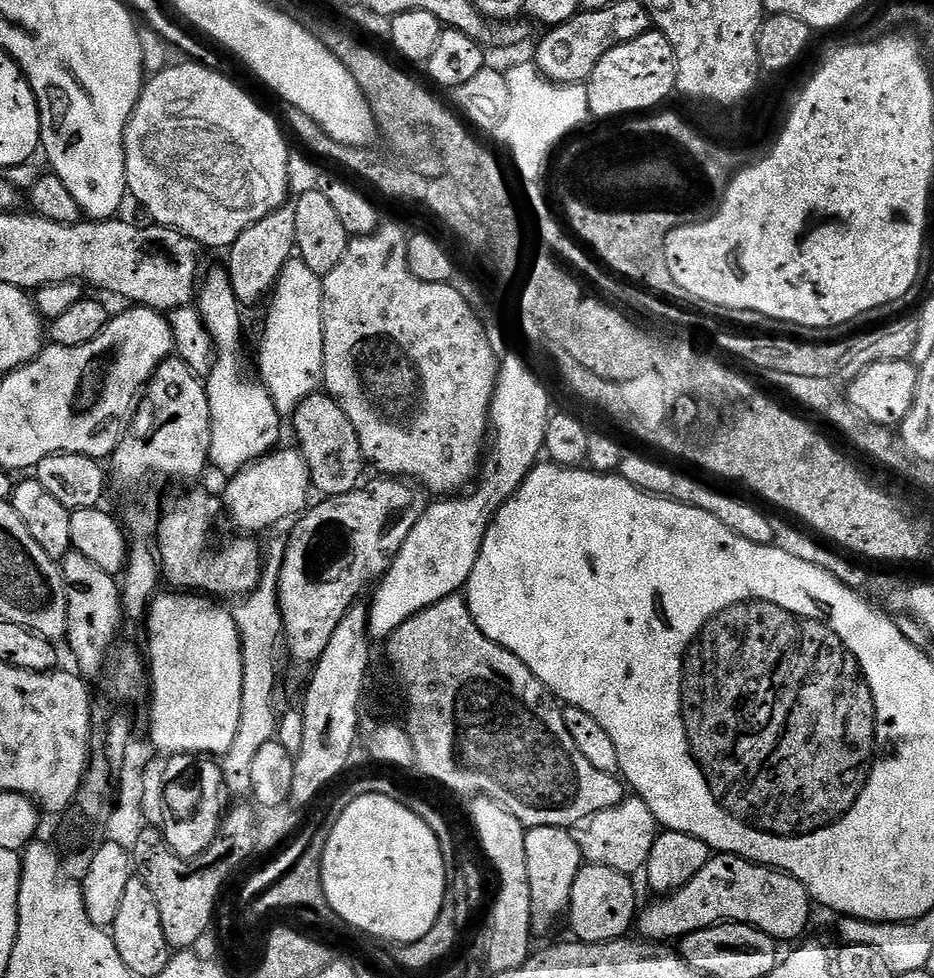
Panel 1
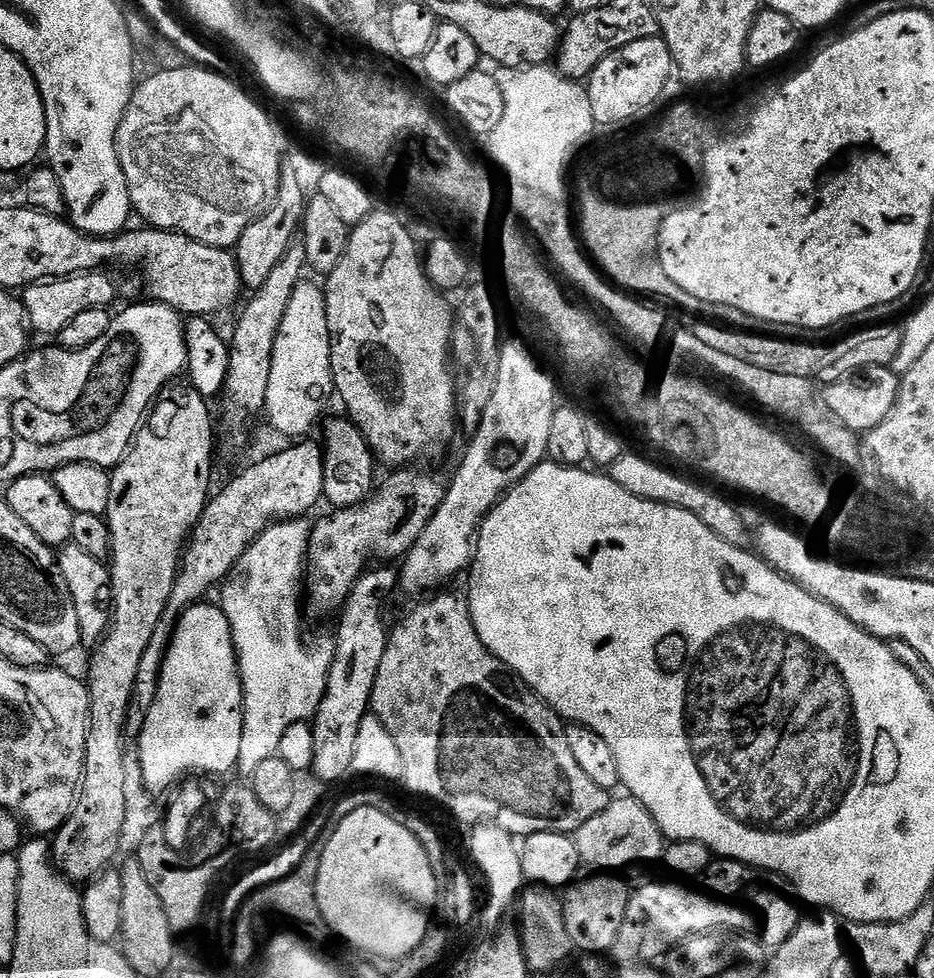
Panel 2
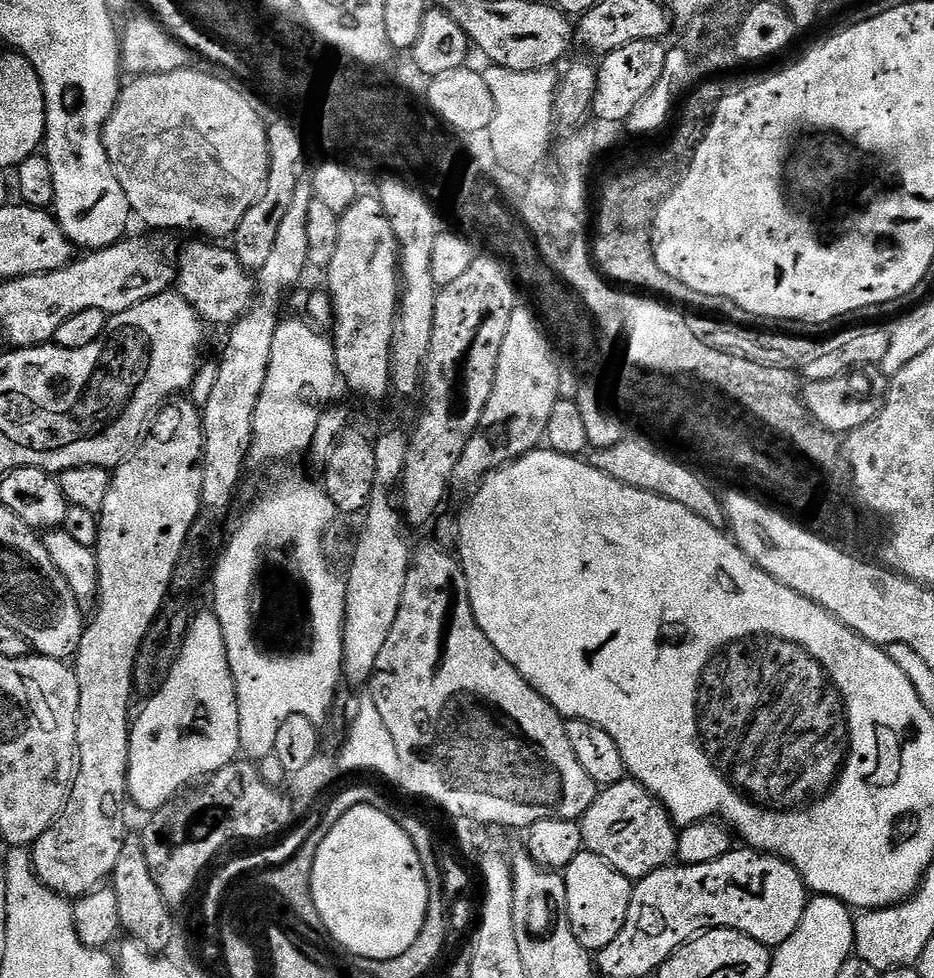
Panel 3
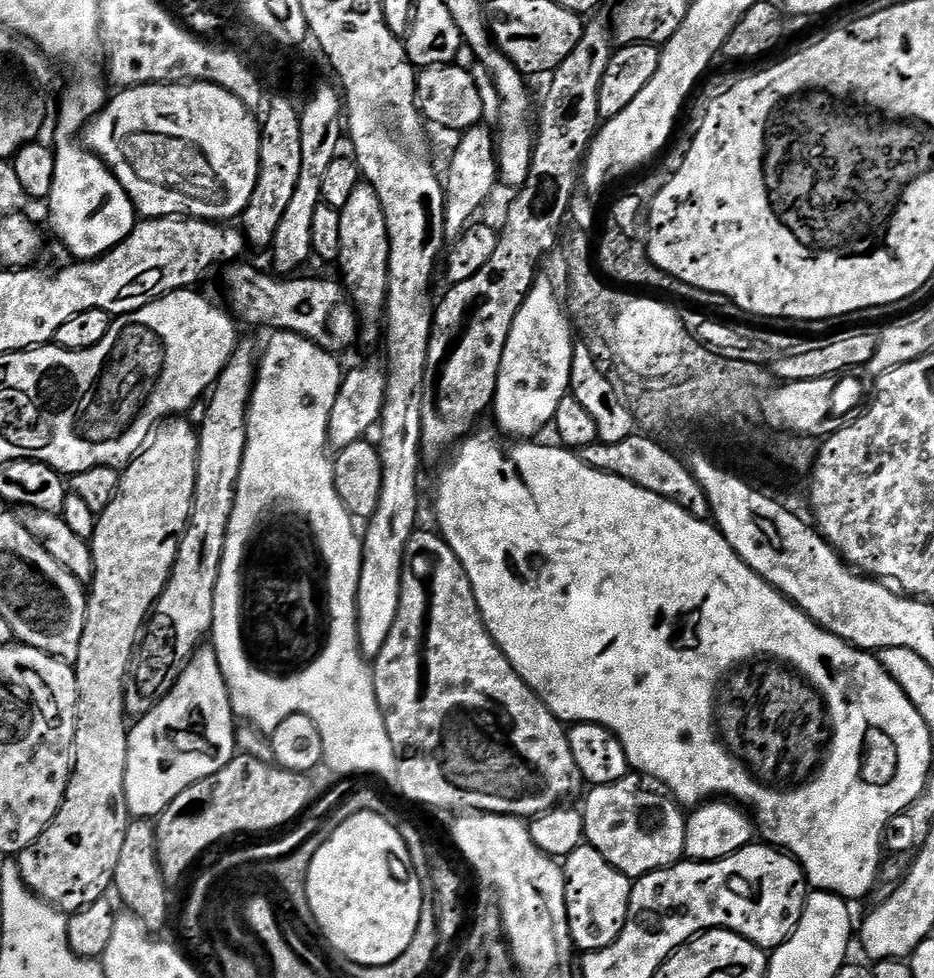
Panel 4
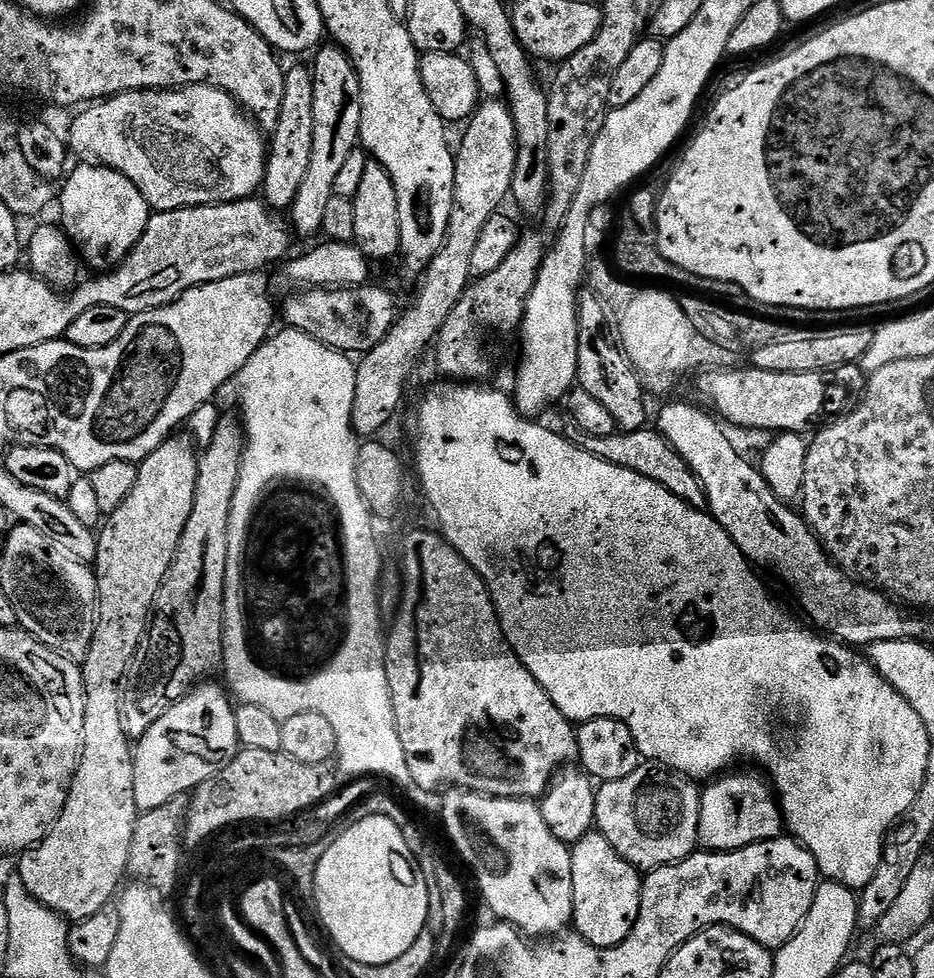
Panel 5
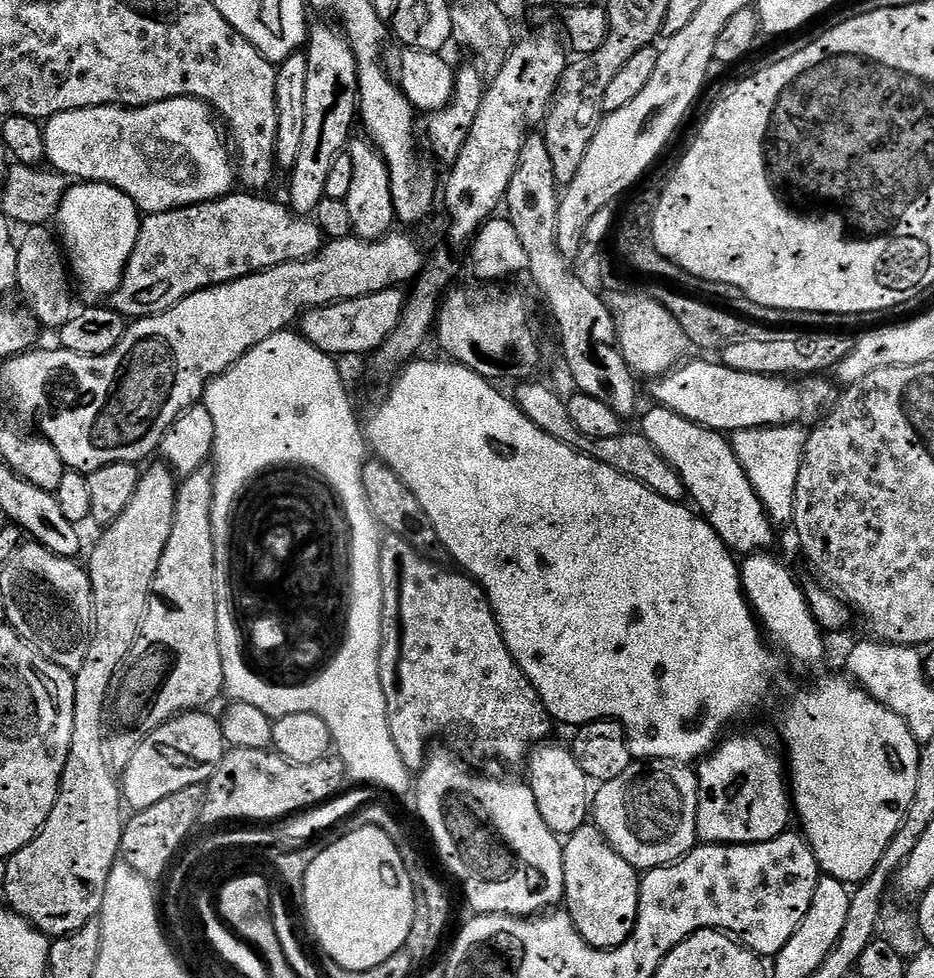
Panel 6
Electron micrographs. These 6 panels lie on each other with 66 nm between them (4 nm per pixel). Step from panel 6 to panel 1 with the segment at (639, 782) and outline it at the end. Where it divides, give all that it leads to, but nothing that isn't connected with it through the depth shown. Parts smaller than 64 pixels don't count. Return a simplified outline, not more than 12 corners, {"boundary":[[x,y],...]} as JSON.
{"boundary":[[625,798],[570,831],[587,863],[636,874],[658,835]]}

